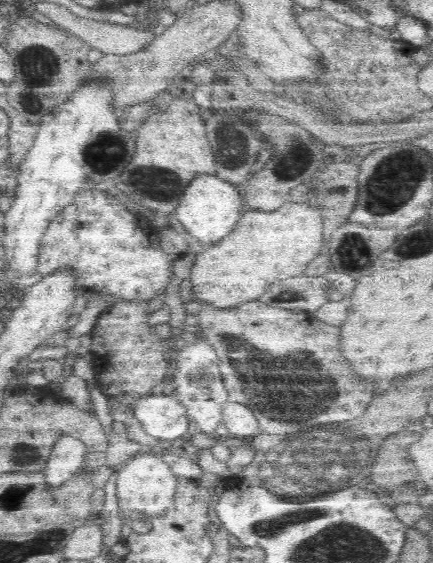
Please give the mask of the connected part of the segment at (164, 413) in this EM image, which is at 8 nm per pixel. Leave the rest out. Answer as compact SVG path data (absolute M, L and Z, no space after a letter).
M151 394L133 404L133 415L142 424L144 432L155 436L159 440L174 440L188 432L191 419L187 415L187 408L174 397L162 394Z

